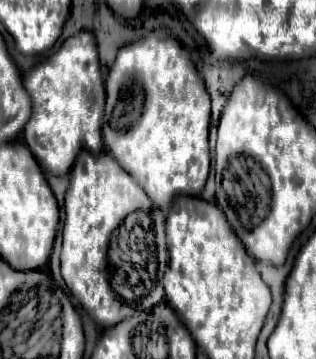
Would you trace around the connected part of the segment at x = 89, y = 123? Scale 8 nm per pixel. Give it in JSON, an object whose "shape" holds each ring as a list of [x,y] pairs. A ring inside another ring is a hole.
{"shape":[[[78,31],[62,47],[26,73],[24,87],[32,97],[32,115],[24,127],[24,139],[46,173],[64,175],[70,171],[80,149],[100,153],[100,119],[104,113],[104,81],[100,73],[98,47],[90,31]]]}

